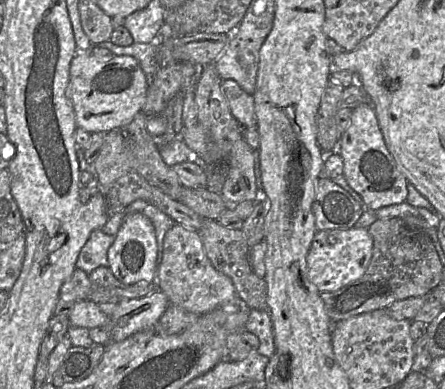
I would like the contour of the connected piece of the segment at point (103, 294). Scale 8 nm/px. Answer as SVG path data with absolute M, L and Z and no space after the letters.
M100 266L90 275L89 298L96 304L119 303L123 300L137 299L153 293L157 289L155 282L137 282L125 284L119 281L108 266Z

